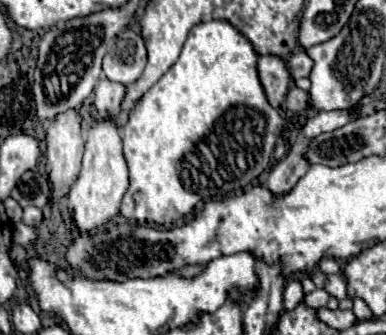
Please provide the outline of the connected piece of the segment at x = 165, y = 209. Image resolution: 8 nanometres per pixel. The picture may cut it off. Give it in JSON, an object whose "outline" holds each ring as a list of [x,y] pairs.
{"outline":[[[208,21],[188,33],[178,61],[136,103],[120,133],[130,171],[130,189],[120,213],[140,225],[172,225],[196,211],[196,207],[206,201],[206,193],[212,193],[212,199],[220,201],[238,195],[238,191],[260,177],[270,165],[276,139],[282,133],[282,117],[264,97],[256,71],[256,53],[248,39],[228,21]]]}

